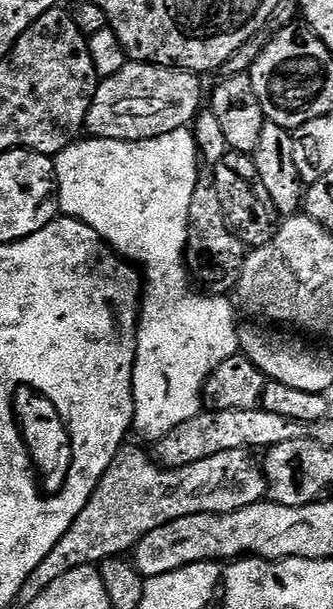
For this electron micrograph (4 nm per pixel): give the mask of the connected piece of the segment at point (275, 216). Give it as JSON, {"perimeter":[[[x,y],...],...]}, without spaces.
{"perimeter":[[[228,151],[213,167],[211,176],[230,231],[248,248],[254,249],[268,244],[278,226],[279,214],[276,205],[270,200],[266,186],[258,176],[254,158],[246,152]]]}

